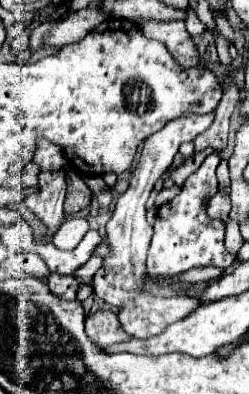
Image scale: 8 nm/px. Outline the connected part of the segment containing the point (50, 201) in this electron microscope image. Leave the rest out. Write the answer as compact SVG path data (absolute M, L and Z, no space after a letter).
M62 171L38 175L38 191L30 195L30 211L46 223L50 233L64 221L64 195L66 181Z

